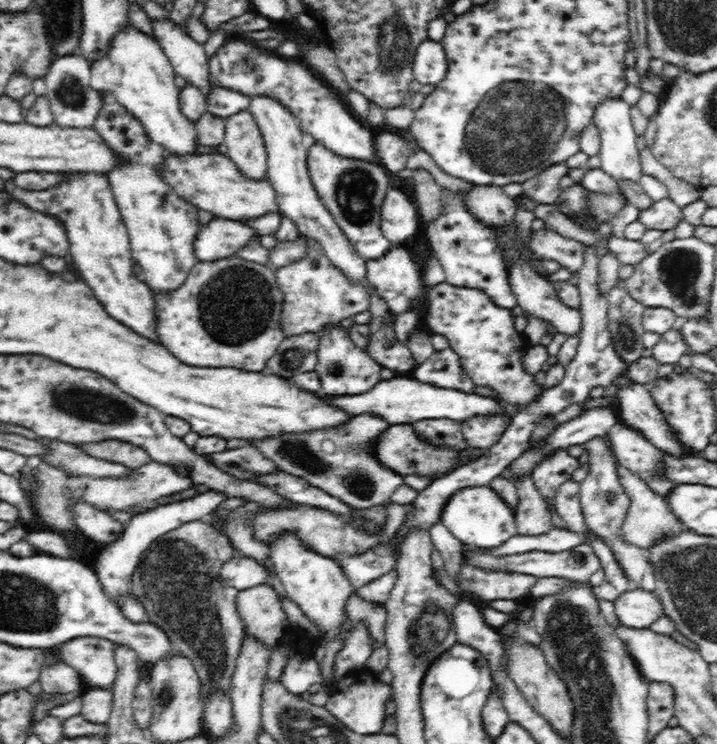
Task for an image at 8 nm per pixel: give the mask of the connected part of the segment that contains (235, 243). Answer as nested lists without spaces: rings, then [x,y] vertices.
[[[216,216],[209,224],[202,225],[198,233],[193,247],[195,257],[202,262],[233,256],[258,236],[248,225]]]

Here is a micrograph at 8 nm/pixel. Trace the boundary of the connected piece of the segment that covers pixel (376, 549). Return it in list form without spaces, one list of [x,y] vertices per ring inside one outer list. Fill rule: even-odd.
[[[381,541],[362,554],[342,558],[340,564],[355,590],[388,574],[395,568],[397,562],[398,554],[394,554],[390,549],[390,543],[384,544]]]

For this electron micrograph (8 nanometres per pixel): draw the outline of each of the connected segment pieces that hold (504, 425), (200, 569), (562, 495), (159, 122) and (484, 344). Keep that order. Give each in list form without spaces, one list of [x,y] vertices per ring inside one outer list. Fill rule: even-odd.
[[[472,416],[461,423],[462,432],[469,446],[490,449],[497,444],[508,429],[510,418],[505,416]]]
[[[200,520],[186,522],[176,530],[170,530],[156,538],[142,554],[142,561],[134,572],[131,582],[131,594],[141,600],[147,620],[161,628],[171,640],[171,644],[194,665],[200,679],[200,701],[203,712],[206,710],[209,696],[214,691],[229,694],[230,683],[236,660],[240,654],[245,626],[235,605],[236,590],[222,581],[222,566],[236,556],[226,534],[217,531],[211,525]]]
[[[567,480],[561,484],[556,492],[556,512],[558,516],[563,518],[563,528],[578,533],[589,533],[590,530],[586,526],[580,505],[580,485],[572,480]]]
[[[130,25],[122,28],[113,36],[113,41],[108,45],[107,51],[94,62],[90,62],[91,77],[90,87],[97,92],[110,94],[115,102],[124,106],[142,124],[153,143],[163,146],[166,153],[177,155],[194,155],[196,140],[196,127],[181,113],[179,105],[180,91],[174,83],[175,70],[165,55],[158,41],[151,35],[146,35]]]
[[[446,282],[429,287],[425,296],[425,314],[422,318],[428,324],[432,334],[440,334],[448,339],[449,347],[459,356],[463,371],[476,386],[492,388],[496,391],[496,399],[513,404],[518,411],[524,410],[536,398],[540,398],[544,385],[535,380],[522,365],[522,356],[529,344],[523,334],[514,327],[514,315],[509,309],[494,304],[494,301],[480,289],[452,286]]]

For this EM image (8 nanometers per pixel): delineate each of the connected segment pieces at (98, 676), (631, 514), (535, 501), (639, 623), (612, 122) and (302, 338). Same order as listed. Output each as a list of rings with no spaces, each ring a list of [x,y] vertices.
[[[82,636],[72,638],[56,649],[59,658],[80,673],[85,688],[110,690],[117,674],[114,646],[115,643],[104,638]]]
[[[617,466],[617,474],[620,477],[625,494],[629,497],[631,507],[627,510],[627,515],[623,519],[621,526],[621,538],[638,548],[647,551],[650,546],[654,546],[656,542],[660,542],[666,536],[674,536],[685,530],[685,526],[678,521],[677,516],[669,509],[665,498],[653,492],[644,479],[634,475],[630,470]]]
[[[522,475],[514,482],[518,509],[515,519],[518,535],[541,535],[553,528],[552,514],[547,501],[540,495],[530,475]]]
[[[631,587],[613,600],[619,622],[628,628],[648,628],[665,615],[662,602],[652,591]]]
[[[610,98],[602,101],[594,110],[593,123],[598,127],[601,138],[599,153],[601,169],[617,181],[639,182],[643,175],[640,165],[640,153],[636,147],[636,137],[631,123],[631,104],[621,99]]]
[[[317,332],[288,336],[281,342],[276,354],[266,366],[272,374],[280,378],[292,378],[302,372],[312,372],[318,360],[318,341]]]

